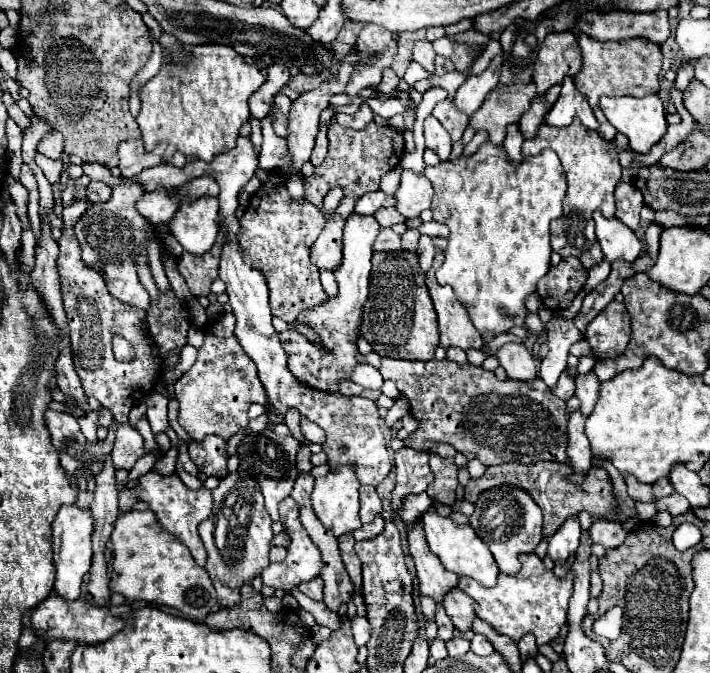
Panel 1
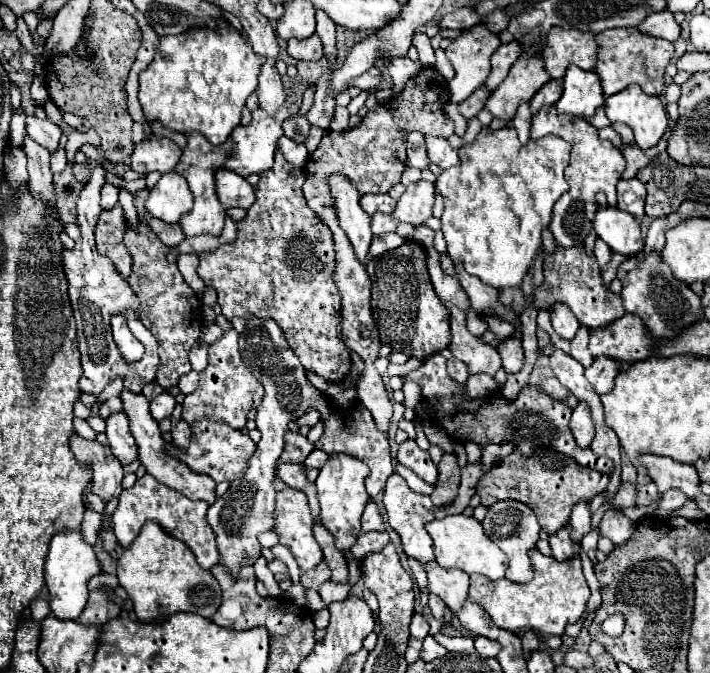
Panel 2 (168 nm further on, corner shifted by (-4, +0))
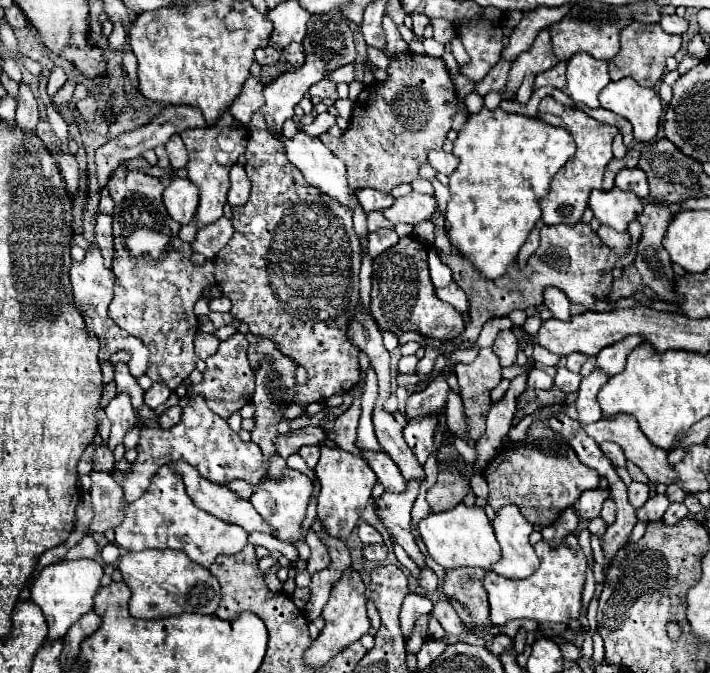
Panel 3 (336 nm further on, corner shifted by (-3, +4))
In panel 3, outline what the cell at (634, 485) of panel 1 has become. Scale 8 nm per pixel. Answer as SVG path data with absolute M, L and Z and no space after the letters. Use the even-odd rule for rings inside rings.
M604 441L598 445L602 449L602 453L616 465L616 467L626 467L626 459L624 459L624 453L620 449L620 445L612 443L612 441Z

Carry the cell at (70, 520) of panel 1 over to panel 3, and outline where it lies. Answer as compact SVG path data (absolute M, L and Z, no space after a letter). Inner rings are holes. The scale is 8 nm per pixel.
M88 559L78 561L62 561L48 565L42 569L38 579L30 589L32 601L42 609L48 625L48 641L58 641L66 635L66 631L84 615L90 613L94 607L94 595L100 589L100 577L104 575L102 565Z

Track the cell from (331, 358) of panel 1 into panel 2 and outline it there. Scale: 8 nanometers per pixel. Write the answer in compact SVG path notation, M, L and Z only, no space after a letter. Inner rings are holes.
M341 175L331 177L331 193L335 199L337 215L339 215L339 225L347 233L357 259L367 265L369 263L369 245L373 239L371 233L371 217L361 209L359 205L359 193L357 189Z

